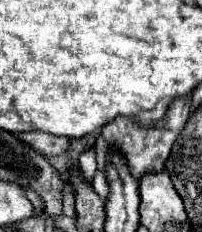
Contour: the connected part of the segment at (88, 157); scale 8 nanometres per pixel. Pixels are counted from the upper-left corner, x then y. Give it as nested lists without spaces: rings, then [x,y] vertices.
[[[94,146],[88,148],[86,152],[82,152],[82,156],[80,156],[80,166],[82,166],[82,176],[84,176],[88,182],[92,182],[94,168],[98,166],[96,160],[94,160]]]

